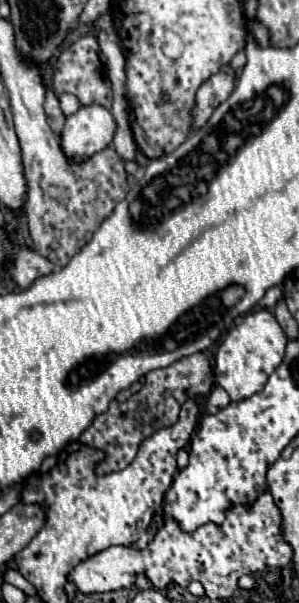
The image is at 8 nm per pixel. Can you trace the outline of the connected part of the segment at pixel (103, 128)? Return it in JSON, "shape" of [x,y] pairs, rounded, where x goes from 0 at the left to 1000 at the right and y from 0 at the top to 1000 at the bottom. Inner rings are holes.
{"shape":[[[271,176],[251,189],[224,192],[217,209],[204,216],[204,249],[244,269],[278,269],[324,255],[331,249],[358,245],[385,222],[385,199],[371,186],[344,176]]]}

